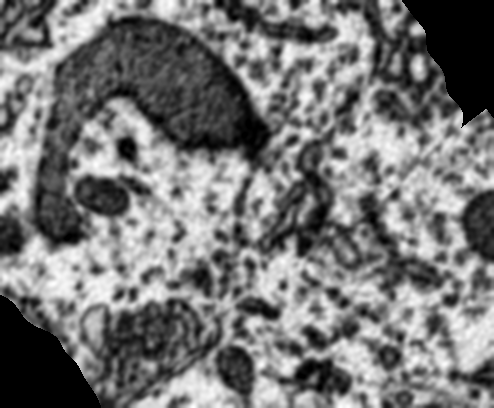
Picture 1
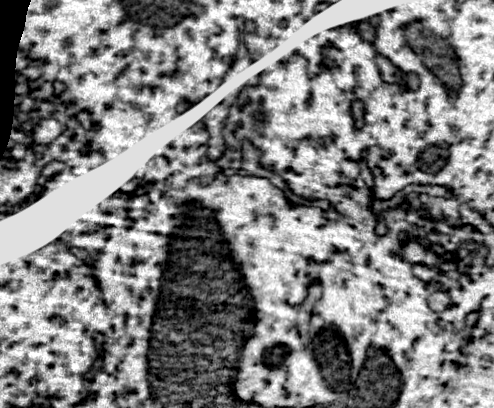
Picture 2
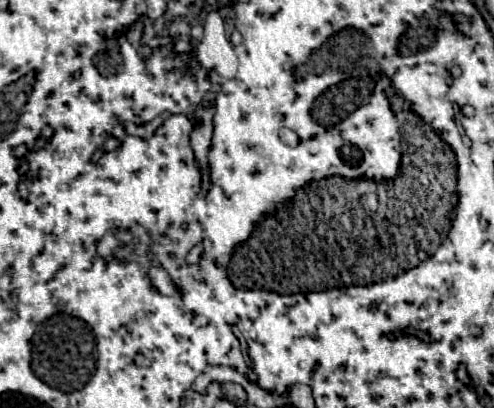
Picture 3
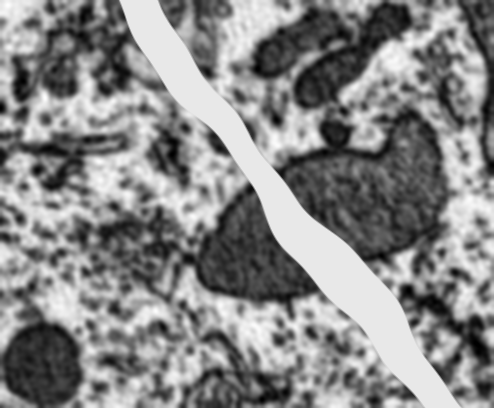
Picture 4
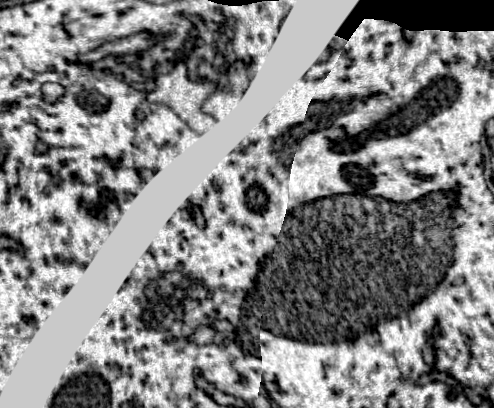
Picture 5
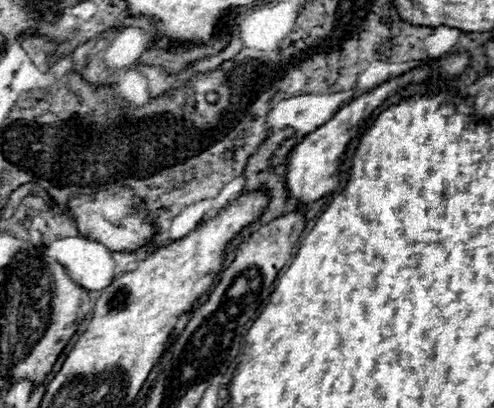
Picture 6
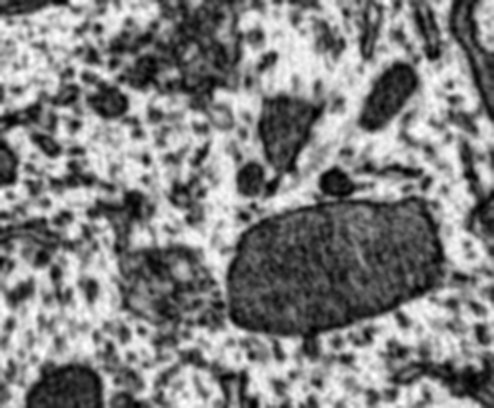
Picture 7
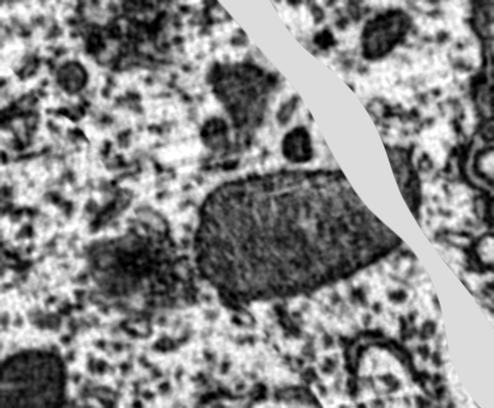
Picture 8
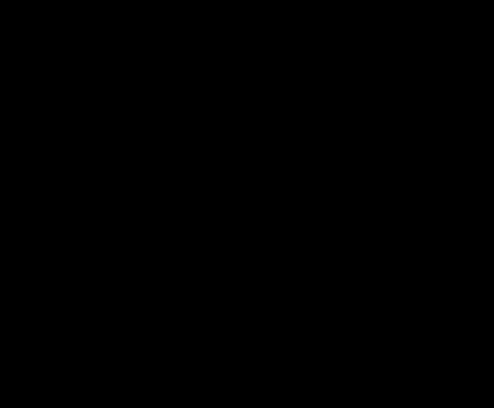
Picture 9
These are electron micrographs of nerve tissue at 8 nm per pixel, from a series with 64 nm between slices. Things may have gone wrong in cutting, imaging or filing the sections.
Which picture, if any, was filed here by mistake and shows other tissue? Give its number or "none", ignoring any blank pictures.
6

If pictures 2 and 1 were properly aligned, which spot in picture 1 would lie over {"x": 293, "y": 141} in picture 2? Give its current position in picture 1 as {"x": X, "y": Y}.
{"x": 314, "y": 266}

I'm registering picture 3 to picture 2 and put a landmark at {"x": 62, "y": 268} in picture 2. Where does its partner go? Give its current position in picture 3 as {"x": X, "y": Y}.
{"x": 330, "y": 391}

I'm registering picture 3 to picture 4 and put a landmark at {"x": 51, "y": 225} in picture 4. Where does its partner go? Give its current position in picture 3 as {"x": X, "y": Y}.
{"x": 80, "y": 214}

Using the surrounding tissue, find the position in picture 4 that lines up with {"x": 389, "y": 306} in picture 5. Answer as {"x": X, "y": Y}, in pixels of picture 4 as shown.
{"x": 374, "y": 245}

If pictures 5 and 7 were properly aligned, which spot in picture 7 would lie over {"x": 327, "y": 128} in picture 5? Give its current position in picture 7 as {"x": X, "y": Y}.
{"x": 308, "y": 138}

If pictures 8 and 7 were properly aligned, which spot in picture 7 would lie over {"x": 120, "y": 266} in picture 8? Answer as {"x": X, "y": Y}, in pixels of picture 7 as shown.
{"x": 145, "y": 275}

